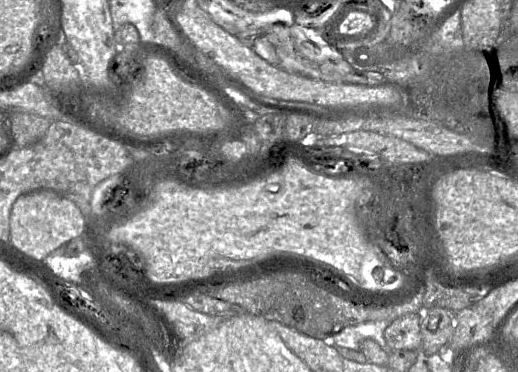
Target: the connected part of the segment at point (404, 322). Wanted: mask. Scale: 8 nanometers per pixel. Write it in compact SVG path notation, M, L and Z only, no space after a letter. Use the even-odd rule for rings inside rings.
M404 314L391 321L385 329L384 338L388 350L419 350L421 332L418 314Z

